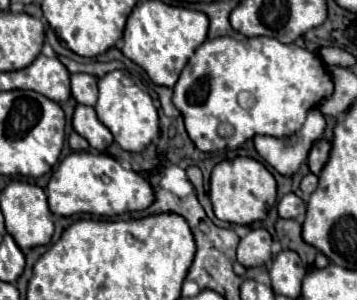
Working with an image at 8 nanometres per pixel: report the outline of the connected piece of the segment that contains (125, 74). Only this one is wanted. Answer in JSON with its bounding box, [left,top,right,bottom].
[95,71,159,153]

